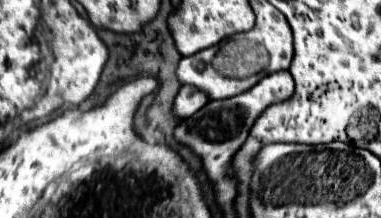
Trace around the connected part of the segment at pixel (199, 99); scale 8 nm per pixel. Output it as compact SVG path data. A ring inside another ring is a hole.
M183 86L173 102L173 116L175 118L187 118L191 114L195 114L199 108L203 108L207 104L207 96L205 92L191 88L191 86Z

